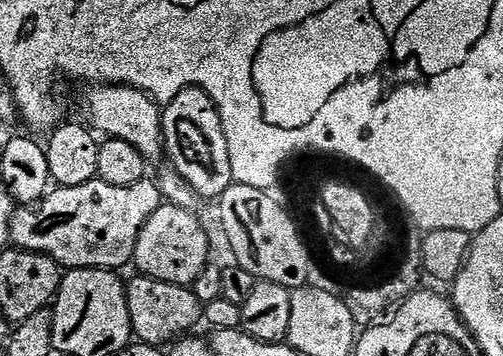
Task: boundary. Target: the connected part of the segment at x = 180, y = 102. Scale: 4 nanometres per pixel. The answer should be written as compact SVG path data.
M184 88L164 105L161 125L165 139L165 156L173 163L170 164L172 171L180 174L187 186L197 192L198 197L205 199L206 196L207 199L216 201L235 181L231 170L231 154L227 150L227 134L223 134L223 122L213 99L201 88Z

